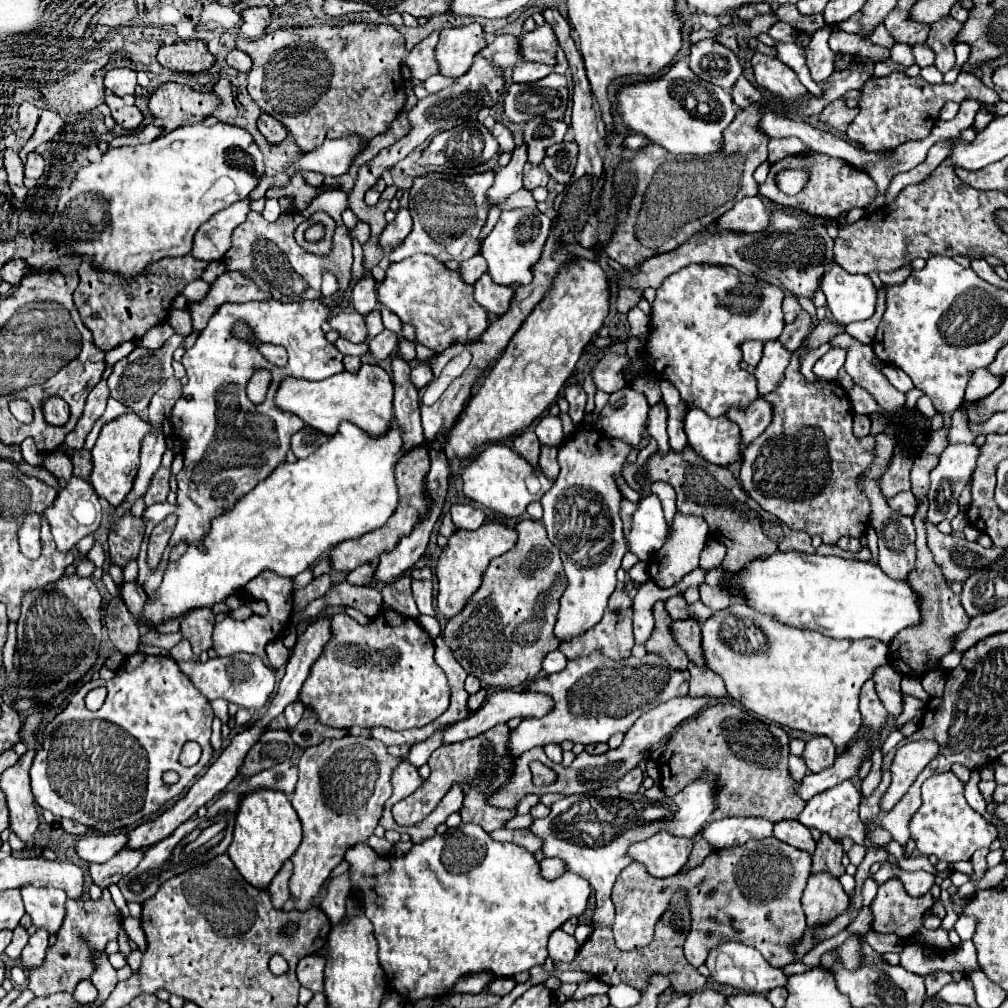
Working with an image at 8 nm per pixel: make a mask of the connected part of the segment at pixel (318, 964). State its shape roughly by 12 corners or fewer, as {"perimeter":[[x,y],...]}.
{"perimeter":[[320,953],[300,959],[300,985],[324,991],[326,957]]}

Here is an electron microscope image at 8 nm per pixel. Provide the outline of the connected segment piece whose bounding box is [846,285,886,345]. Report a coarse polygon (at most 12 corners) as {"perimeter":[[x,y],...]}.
{"perimeter":[[886,287],[878,291],[878,309],[866,321],[846,325],[846,333],[870,345],[886,305]]}

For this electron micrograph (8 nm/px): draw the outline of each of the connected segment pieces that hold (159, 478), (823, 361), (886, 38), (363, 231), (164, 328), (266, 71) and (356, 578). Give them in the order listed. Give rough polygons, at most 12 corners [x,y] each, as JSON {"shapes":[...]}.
{"shapes":[[[160,467],[144,495],[146,507],[164,503],[170,469]],[[830,347],[816,365],[814,373],[828,381],[838,379],[846,349]],[[884,25],[868,37],[880,47],[892,47],[896,41]],[[358,223],[348,229],[350,239],[364,243],[370,237],[370,227]],[[168,321],[152,327],[138,347],[160,349],[176,333]],[[392,25],[290,27],[236,47],[302,151],[404,107]],[[366,563],[350,571],[350,585],[372,585],[374,565]]]}

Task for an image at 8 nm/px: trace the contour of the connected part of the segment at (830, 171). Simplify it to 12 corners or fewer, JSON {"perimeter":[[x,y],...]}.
{"perimeter":[[812,155],[808,185],[794,197],[776,187],[784,169],[772,163],[760,195],[808,215],[838,219],[866,209],[876,185],[842,159]]}

